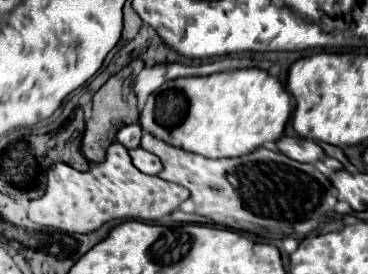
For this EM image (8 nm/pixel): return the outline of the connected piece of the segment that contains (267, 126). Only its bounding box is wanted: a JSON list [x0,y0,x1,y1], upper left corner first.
[140,69,294,157]

